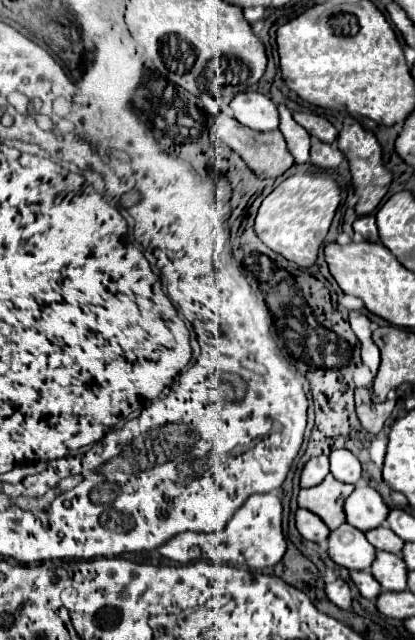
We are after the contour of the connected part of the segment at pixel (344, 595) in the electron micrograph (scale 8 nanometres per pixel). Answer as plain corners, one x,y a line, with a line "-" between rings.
337,578
335,582
331,582
331,584
325,586
325,592
327,592
329,600
333,604
337,604
339,608
343,608
343,610
351,608
351,590
349,590
349,584
345,580

